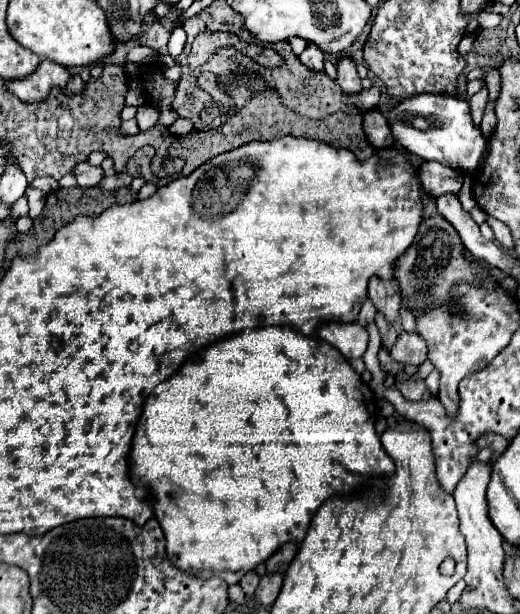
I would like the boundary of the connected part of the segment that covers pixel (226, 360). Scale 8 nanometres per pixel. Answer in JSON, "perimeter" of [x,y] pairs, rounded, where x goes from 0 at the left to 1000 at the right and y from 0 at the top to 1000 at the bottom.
{"perimeter":[[[558,533],[473,536],[362,578],[350,598],[315,624],[308,624],[292,637],[292,643],[285,643],[246,738],[250,777],[262,790],[262,809],[292,813],[292,832],[315,865],[319,901],[331,910],[331,917],[338,917],[338,923],[346,923],[346,930],[358,930],[362,936],[377,936],[388,943],[423,940],[438,953],[450,953],[462,946],[469,930],[481,930],[496,917],[512,914],[538,888],[558,881],[577,884],[588,871],[588,858],[600,839],[627,813],[635,813],[638,806],[688,800],[696,796],[700,780],[723,774],[750,774],[758,767],[758,751],[738,735],[731,712],[719,699],[719,679],[723,647],[715,634],[704,624],[696,624],[696,614],[677,601],[677,594],[646,565],[623,559],[608,546],[585,549],[581,542]]]}

